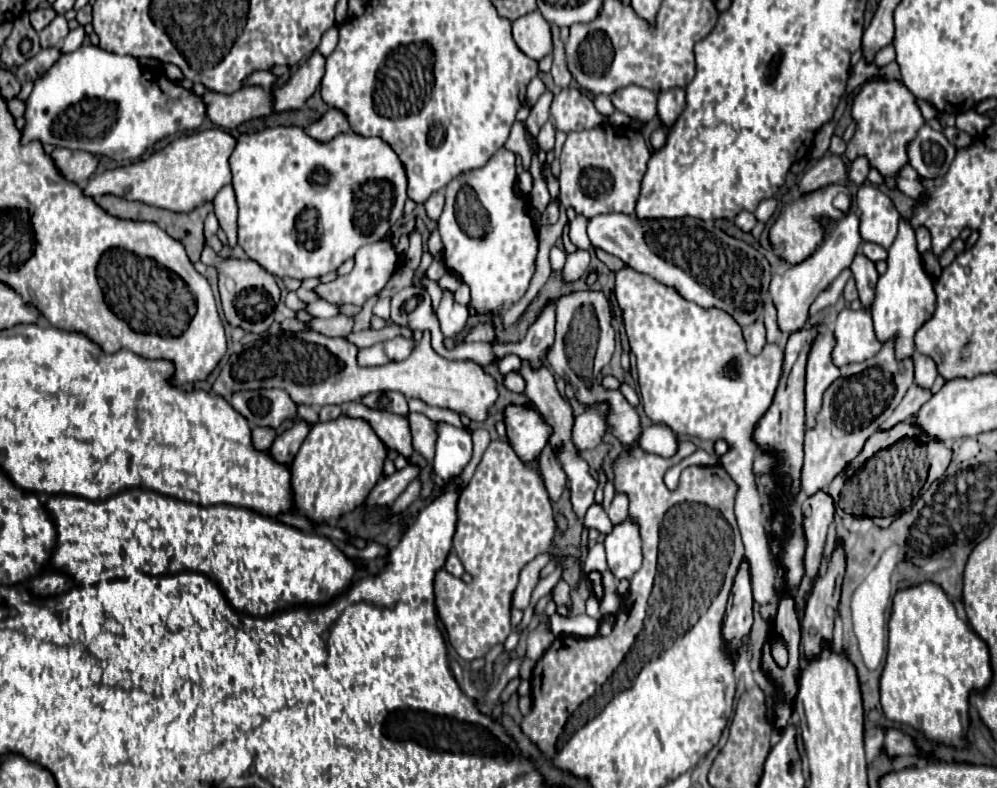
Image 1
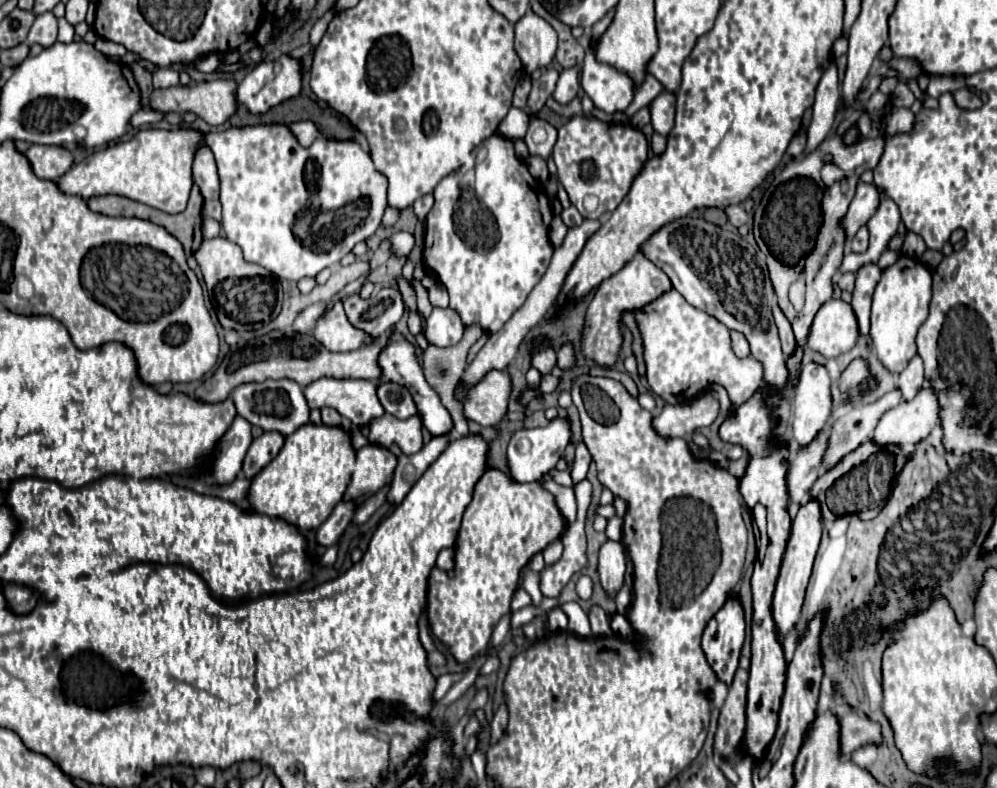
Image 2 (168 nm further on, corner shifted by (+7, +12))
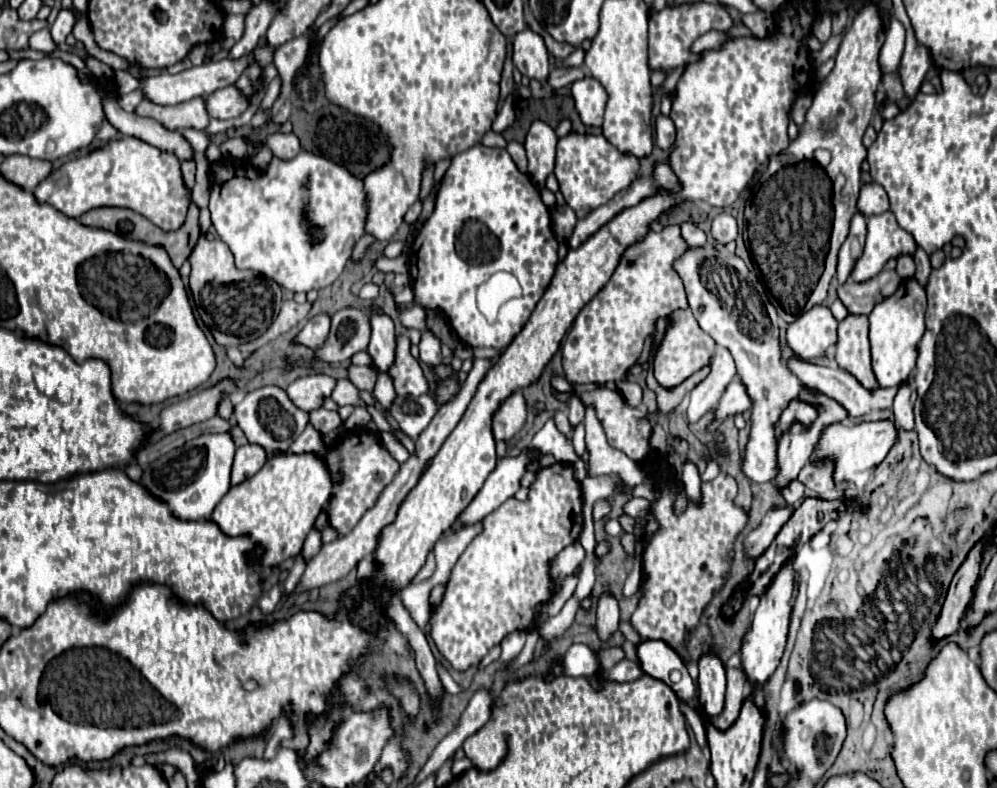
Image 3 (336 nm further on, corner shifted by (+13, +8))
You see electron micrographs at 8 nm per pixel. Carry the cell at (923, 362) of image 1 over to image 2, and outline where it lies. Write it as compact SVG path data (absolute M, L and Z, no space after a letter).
M916 354L908 366L904 368L904 372L900 374L900 382L898 382L898 388L902 390L902 396L904 400L912 400L918 390L922 388L922 382L924 382L924 364L920 360L920 356Z

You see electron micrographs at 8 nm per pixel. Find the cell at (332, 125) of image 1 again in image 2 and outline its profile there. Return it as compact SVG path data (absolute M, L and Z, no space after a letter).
M294 122L290 124L290 130L294 132L294 136L302 146L310 146L320 136L320 130L312 122Z

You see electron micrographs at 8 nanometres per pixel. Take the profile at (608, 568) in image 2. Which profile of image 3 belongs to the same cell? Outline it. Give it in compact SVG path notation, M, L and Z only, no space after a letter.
M604 594L600 600L598 600L598 608L596 608L596 614L598 614L598 622L596 622L596 632L598 632L598 638L602 642L610 640L612 634L618 630L618 602L614 596L610 594Z

